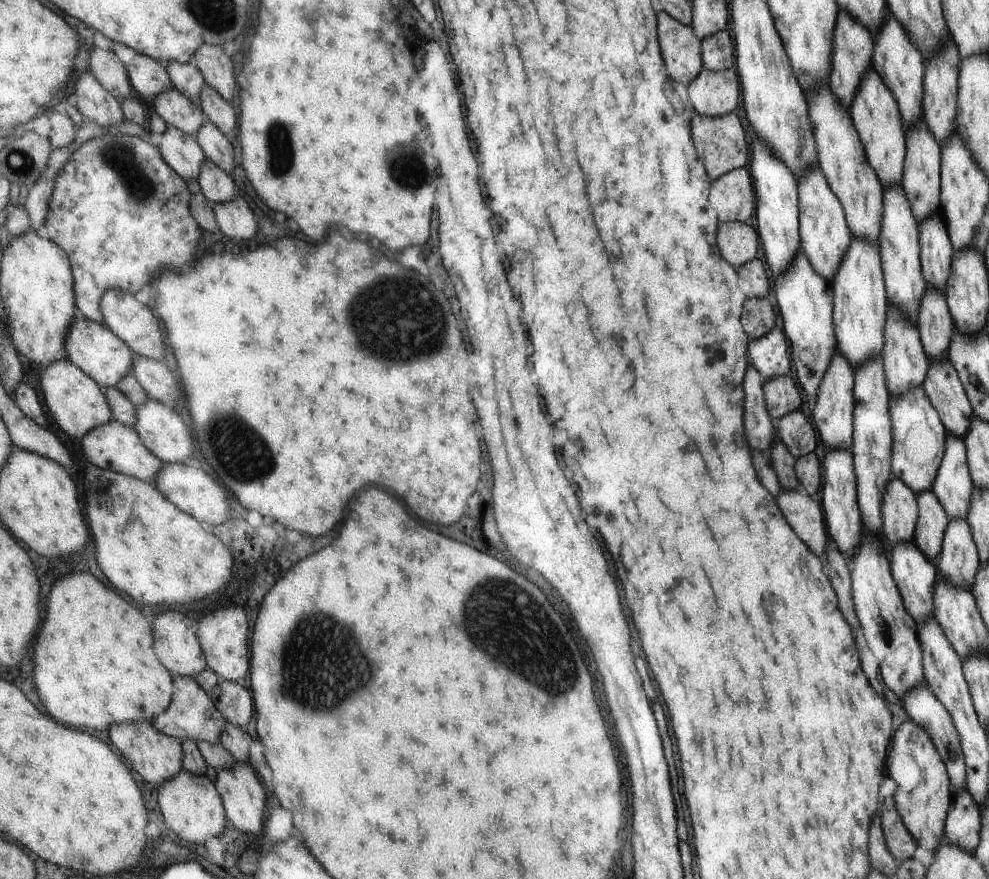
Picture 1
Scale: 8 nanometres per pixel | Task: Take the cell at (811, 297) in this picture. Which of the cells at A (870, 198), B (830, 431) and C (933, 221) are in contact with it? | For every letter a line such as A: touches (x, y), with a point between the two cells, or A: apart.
A: apart
B: touches (823, 374)
C: apart

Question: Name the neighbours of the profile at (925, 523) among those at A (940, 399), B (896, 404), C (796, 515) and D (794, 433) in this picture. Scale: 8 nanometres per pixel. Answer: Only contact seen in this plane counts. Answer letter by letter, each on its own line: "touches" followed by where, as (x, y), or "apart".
A: apart
B: touches (922, 491)
C: apart
D: apart

